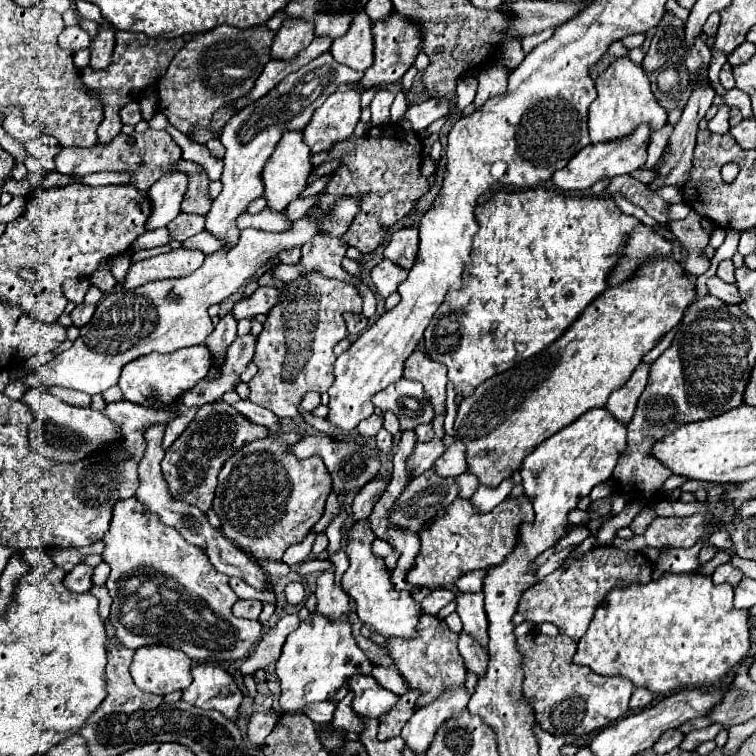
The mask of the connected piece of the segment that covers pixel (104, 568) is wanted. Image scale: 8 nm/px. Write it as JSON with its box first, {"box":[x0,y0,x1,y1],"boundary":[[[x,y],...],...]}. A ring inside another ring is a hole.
{"box":[93,561,111,585],"boundary":[[[103,561],[103,563],[99,563],[97,567],[95,567],[95,573],[93,573],[93,583],[95,585],[105,585],[105,581],[107,581],[107,577],[109,577],[109,571],[111,571],[111,567]]]}

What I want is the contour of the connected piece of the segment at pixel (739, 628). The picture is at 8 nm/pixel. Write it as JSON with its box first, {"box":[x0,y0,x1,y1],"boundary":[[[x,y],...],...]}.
{"box":[573,573,749,695],"boundary":[[[665,573],[659,581],[647,585],[613,589],[607,595],[605,605],[597,609],[587,633],[579,639],[573,661],[589,665],[597,675],[625,675],[635,687],[645,687],[655,695],[671,695],[679,689],[719,683],[747,657],[749,645],[749,611],[733,607],[731,585],[713,585],[711,577],[695,573]]]}

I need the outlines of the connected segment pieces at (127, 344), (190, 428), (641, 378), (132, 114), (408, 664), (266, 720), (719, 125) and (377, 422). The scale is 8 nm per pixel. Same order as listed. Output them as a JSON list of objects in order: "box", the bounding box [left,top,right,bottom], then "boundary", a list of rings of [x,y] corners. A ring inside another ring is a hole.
[{"box":[41,195,361,395],"boundary":[[[343,195],[337,197],[331,209],[323,209],[319,205],[313,205],[301,219],[293,221],[291,229],[283,231],[283,233],[269,233],[269,231],[261,231],[261,229],[243,229],[239,235],[239,241],[235,245],[231,245],[229,249],[221,247],[219,251],[205,255],[205,263],[189,277],[181,277],[181,279],[163,279],[163,281],[153,281],[149,285],[141,285],[133,291],[119,291],[119,293],[109,293],[95,309],[93,319],[79,329],[79,337],[73,341],[71,349],[55,355],[55,359],[51,359],[47,365],[43,365],[43,381],[41,381],[41,389],[47,392],[51,385],[59,385],[59,387],[67,387],[67,389],[77,389],[77,391],[85,391],[89,395],[95,393],[103,393],[105,389],[117,385],[117,379],[121,375],[123,365],[127,365],[129,361],[149,355],[149,353],[171,353],[175,349],[181,347],[191,347],[191,345],[201,345],[205,343],[207,335],[213,331],[213,323],[207,315],[207,309],[213,303],[221,303],[225,297],[233,295],[239,287],[243,287],[255,273],[259,273],[269,261],[273,261],[281,251],[293,249],[293,247],[303,247],[307,241],[311,241],[315,237],[315,233],[323,233],[323,235],[331,235],[331,237],[343,237],[343,233],[349,229],[349,225],[353,223],[353,219],[361,213],[361,195]],[[169,291],[175,293],[175,299],[169,299]]]},{"box":[161,401,269,513],"boundary":[[[215,401],[199,407],[195,419],[187,425],[187,429],[179,435],[179,439],[165,451],[165,459],[161,461],[163,477],[169,485],[169,491],[179,501],[197,505],[203,513],[207,513],[215,497],[217,475],[225,465],[225,461],[233,457],[249,441],[263,437],[269,437],[267,427],[249,421],[245,415],[237,413],[237,409],[233,409],[225,401]]]},{"box":[607,361,651,421],"boundary":[[[641,361],[637,365],[637,369],[633,371],[631,379],[617,391],[611,393],[609,401],[607,401],[607,409],[621,421],[631,421],[631,415],[633,415],[633,409],[637,405],[637,399],[639,395],[643,393],[645,385],[647,385],[647,377],[649,377],[649,369],[651,369],[651,363],[645,363]]]},{"box":[121,101,143,125],"boundary":[[[131,101],[129,105],[125,105],[125,107],[121,109],[121,121],[123,121],[123,123],[137,125],[141,119],[143,119],[143,115],[141,115],[141,107],[139,107],[139,103]]]},{"box":[387,615,467,707],"boundary":[[[423,615],[419,637],[415,637],[413,641],[401,641],[401,639],[393,637],[393,641],[387,643],[387,653],[397,663],[399,673],[403,675],[405,683],[411,689],[421,691],[421,701],[417,703],[417,707],[429,705],[429,701],[437,699],[445,689],[465,685],[465,671],[467,669],[465,669],[463,659],[459,655],[457,641],[459,641],[459,633],[451,631],[443,619],[439,619],[435,615]]]},{"box":[247,713,275,745],"boundary":[[[253,713],[253,717],[249,719],[249,725],[247,725],[247,737],[253,745],[263,745],[265,737],[273,731],[275,727],[275,715],[271,713]]]},{"box":[709,105,729,133],"boundary":[[[721,105],[717,115],[709,121],[709,131],[713,133],[727,133],[729,131],[729,107]]]},{"box":[357,415,381,437],"boundary":[[[371,415],[357,425],[357,433],[361,437],[375,437],[379,433],[379,429],[381,429],[381,419],[377,415]]]}]

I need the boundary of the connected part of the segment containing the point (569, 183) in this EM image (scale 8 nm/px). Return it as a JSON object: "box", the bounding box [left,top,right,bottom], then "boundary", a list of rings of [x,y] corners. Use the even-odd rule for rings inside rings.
{"box":[551,125,649,191],"boundary":[[[641,125],[641,129],[637,129],[633,137],[625,137],[625,141],[609,141],[609,145],[587,145],[563,169],[557,169],[553,173],[551,183],[563,191],[583,191],[593,187],[597,181],[611,179],[623,173],[633,173],[635,169],[641,169],[645,165],[647,151],[641,149],[641,145],[645,145],[645,137],[649,137],[649,129]]]}

